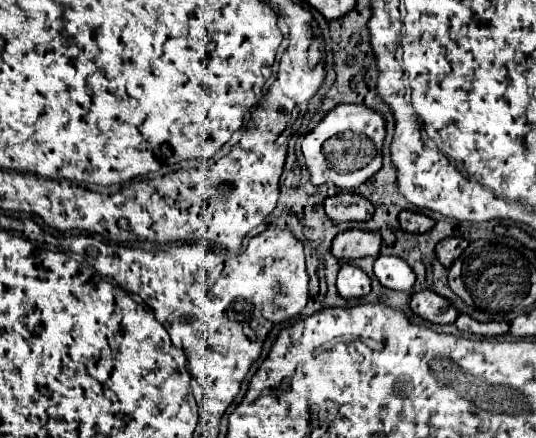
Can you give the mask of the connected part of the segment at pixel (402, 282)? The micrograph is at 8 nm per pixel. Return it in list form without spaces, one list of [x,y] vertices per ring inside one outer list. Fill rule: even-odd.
[[[379,256],[375,260],[377,280],[391,290],[411,290],[415,284],[415,274],[411,266],[397,256]]]

